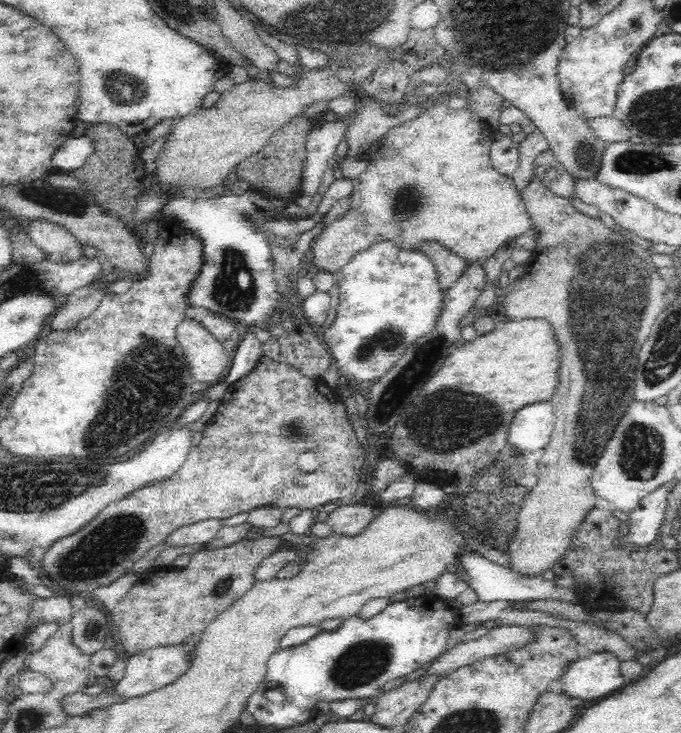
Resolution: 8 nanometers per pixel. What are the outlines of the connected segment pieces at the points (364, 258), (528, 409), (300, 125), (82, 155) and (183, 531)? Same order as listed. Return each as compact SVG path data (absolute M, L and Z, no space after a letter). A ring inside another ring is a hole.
M376 244L359 252L350 262L334 274L339 285L339 304L335 321L325 332L326 348L337 360L337 368L356 381L381 378L392 364L400 359L406 348L420 336L424 336L436 320L443 294L438 290L436 273L428 257L418 252L408 252L387 244Z
M536 401L518 408L506 432L509 454L520 458L543 450L550 440L554 423L551 401Z
M296 116L289 123L272 132L269 140L256 154L251 154L243 162L240 162L234 169L234 176L243 178L253 186L256 184L265 186L270 192L288 198L294 190L300 189L300 176L305 160L304 142L306 142L306 136L312 128L312 120Z
M84 137L66 140L52 156L51 172L71 175L78 171L90 154L90 145Z
M216 519L201 520L194 524L184 525L173 530L165 540L165 544L170 548L178 548L178 546L208 543L220 530L220 527L220 521Z

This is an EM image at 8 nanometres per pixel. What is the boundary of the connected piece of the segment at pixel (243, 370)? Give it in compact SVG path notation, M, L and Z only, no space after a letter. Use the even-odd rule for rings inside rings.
M252 326L252 329L245 333L235 346L236 352L233 355L233 361L230 362L232 367L223 379L229 386L236 383L242 376L246 376L258 364L258 358L262 354L260 341L254 336L255 330L256 326Z

